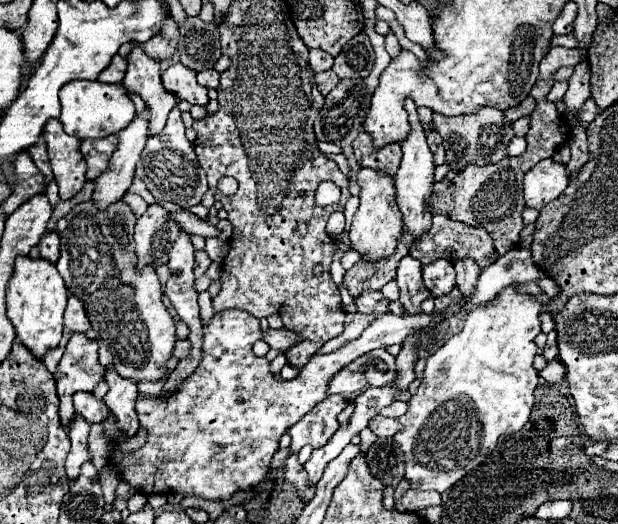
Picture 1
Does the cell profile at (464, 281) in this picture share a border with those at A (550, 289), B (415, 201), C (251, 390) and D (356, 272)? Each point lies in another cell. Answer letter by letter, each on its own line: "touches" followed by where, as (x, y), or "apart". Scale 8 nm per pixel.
A: apart
B: apart
C: touches (473, 288)
D: apart

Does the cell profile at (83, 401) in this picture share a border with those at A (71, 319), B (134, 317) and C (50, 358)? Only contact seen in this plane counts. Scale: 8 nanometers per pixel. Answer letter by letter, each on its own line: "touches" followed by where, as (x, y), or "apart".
A: apart
B: apart
C: apart

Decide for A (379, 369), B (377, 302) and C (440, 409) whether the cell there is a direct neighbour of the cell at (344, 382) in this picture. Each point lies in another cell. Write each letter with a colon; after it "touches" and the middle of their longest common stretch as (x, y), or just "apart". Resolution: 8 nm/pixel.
A: touches (358, 371)
B: apart
C: apart

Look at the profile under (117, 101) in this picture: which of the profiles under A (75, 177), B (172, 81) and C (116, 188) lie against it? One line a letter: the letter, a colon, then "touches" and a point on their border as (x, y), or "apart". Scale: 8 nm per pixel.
A: touches (65, 130)
B: apart
C: touches (127, 124)

